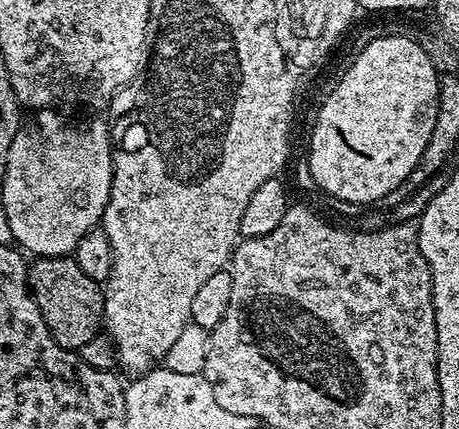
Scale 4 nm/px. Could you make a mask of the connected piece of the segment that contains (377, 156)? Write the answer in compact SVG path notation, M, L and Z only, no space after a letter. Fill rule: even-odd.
M380 36L377 40L365 43L356 56L353 64L343 69L339 80L335 81L332 93L324 100L320 113L316 116L316 129L312 132L312 145L308 148L308 172L316 179L316 184L324 192L329 192L336 200L345 200L348 204L372 204L383 196L391 194L395 188L403 185L404 179L416 169L416 164L426 150L426 142L430 142L430 134L434 130L436 117L436 99L440 93L440 82L436 67L430 62L426 50L422 50L420 43L409 36Z

